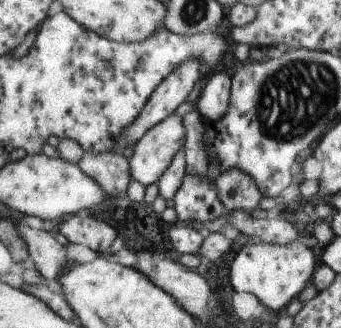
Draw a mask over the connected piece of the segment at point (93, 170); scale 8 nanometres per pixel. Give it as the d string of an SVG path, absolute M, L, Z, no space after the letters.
M82 151L76 167L100 184L100 189L106 195L115 199L125 195L126 187L131 180L127 155L120 151Z

